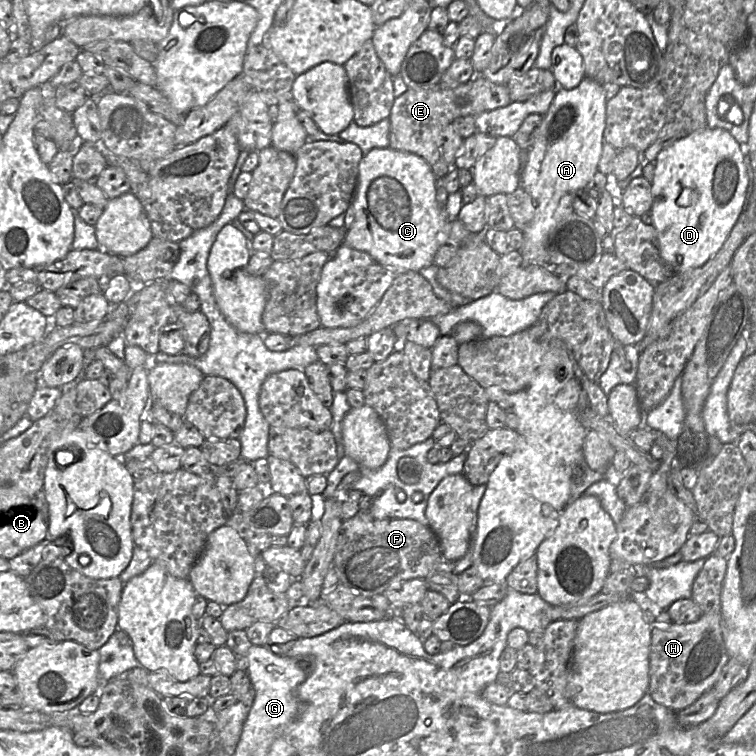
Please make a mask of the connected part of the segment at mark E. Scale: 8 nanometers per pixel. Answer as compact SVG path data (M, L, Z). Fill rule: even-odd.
M476 75L471 81L457 87L435 86L427 89L408 88L395 98L389 116L389 148L422 157L430 165L436 178L442 178L452 168L441 159L440 135L456 118L477 117L479 114L512 103L506 85L496 85Z

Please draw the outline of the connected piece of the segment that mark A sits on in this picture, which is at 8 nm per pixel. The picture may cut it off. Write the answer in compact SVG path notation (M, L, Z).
M587 76L574 89L557 88L533 144L527 151L524 151L525 163L521 172L521 188L530 195L534 204L533 218L523 231L524 242L521 254L525 265L553 267L549 266L548 240L563 219L573 212L572 203L576 193L584 189L598 172L598 163L604 146L606 102L603 86Z

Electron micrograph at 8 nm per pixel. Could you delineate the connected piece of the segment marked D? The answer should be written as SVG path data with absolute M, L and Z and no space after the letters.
M706 127L694 131L662 150L655 161L652 185L653 226L661 257L676 272L704 265L722 247L745 208L749 175L745 165L745 150L725 129Z

